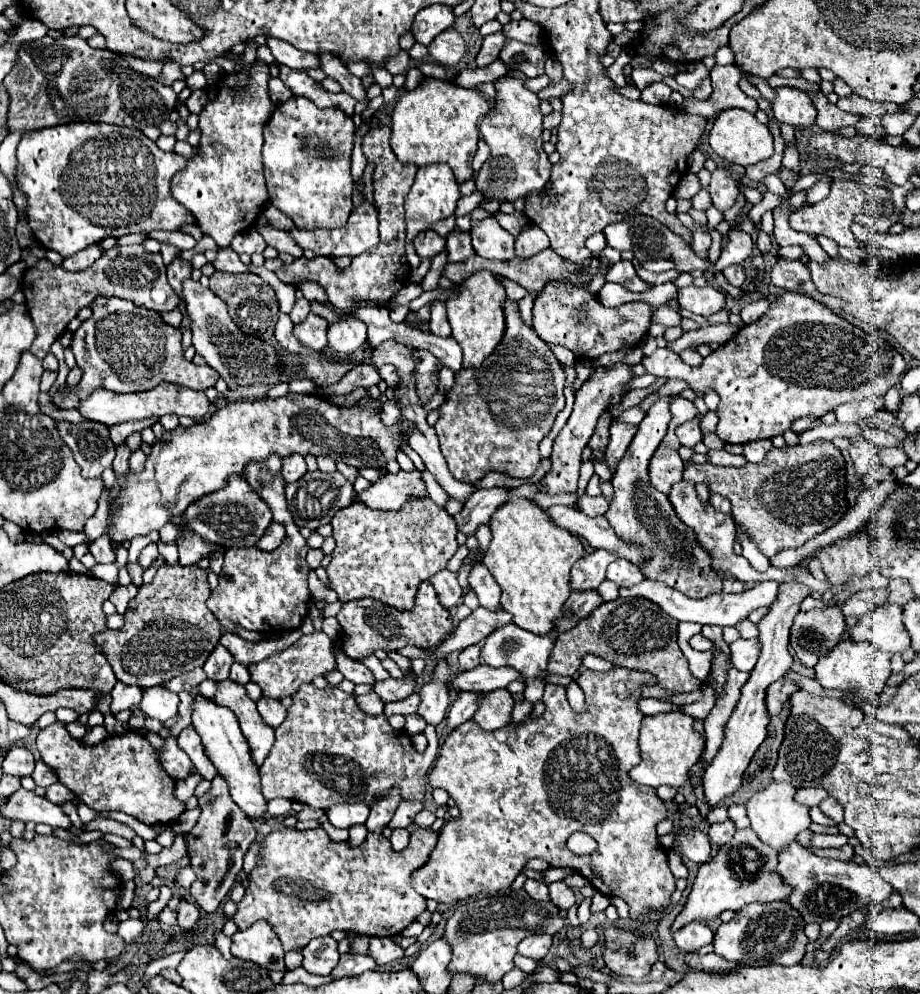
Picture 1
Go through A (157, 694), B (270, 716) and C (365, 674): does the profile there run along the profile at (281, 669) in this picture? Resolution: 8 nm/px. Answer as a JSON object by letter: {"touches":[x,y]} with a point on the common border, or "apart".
{"A":"apart","B":{"touches":[271,697]},"C":{"touches":[333,655]}}

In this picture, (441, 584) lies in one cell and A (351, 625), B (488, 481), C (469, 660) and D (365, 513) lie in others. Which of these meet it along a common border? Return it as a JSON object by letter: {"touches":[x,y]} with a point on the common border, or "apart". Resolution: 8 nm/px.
{"A":{"touches":[438,596]},"B":"apart","C":"apart","D":{"touches":[437,573]}}

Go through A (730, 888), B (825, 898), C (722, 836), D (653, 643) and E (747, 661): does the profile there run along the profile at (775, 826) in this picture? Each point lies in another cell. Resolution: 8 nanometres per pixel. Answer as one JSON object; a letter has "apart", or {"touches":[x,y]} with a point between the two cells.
{"A":{"touches":[762,841]},"B":{"touches":[787,847]},"C":"apart","D":"apart","E":"apart"}

